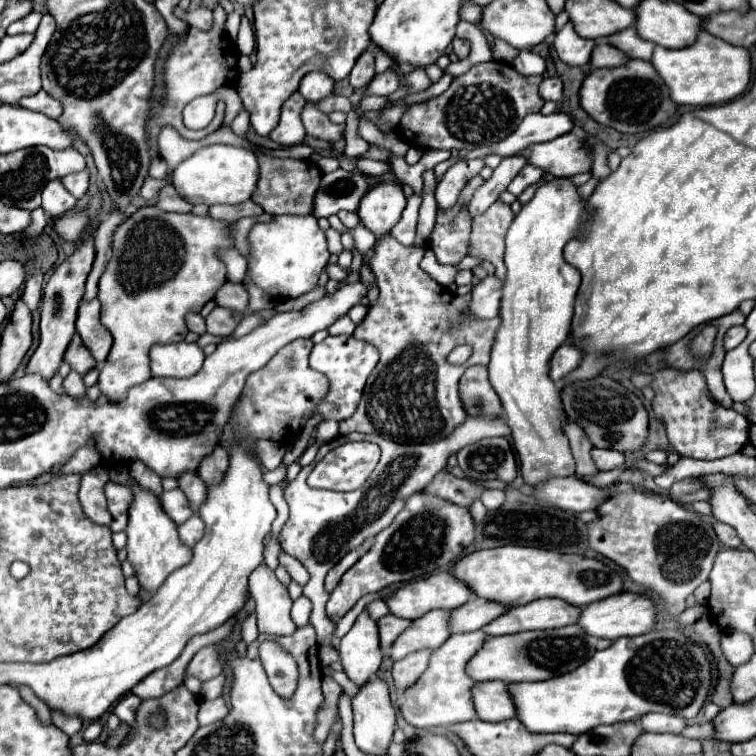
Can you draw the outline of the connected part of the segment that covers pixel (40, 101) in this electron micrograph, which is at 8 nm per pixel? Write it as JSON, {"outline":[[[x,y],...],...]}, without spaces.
{"outline":[[[39,90],[35,96],[27,96],[27,100],[23,100],[21,106],[27,110],[33,110],[33,112],[41,112],[53,120],[57,120],[63,114],[59,100],[49,96],[45,90]]]}

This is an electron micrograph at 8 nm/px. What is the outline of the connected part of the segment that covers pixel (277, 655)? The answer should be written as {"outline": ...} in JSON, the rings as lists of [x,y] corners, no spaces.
{"outline":[[[263,642],[261,644],[261,662],[269,676],[273,690],[279,696],[289,698],[295,692],[298,683],[299,674],[295,660],[287,652],[283,652],[283,648],[279,648],[279,644]]]}

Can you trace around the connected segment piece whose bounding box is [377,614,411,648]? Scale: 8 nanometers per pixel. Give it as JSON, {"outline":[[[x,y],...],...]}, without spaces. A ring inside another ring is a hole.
{"outline":[[[383,616],[377,620],[377,626],[379,626],[379,640],[381,640],[381,648],[389,648],[393,644],[393,640],[409,626],[411,622],[409,620],[403,620],[403,618],[397,618],[397,616]]]}

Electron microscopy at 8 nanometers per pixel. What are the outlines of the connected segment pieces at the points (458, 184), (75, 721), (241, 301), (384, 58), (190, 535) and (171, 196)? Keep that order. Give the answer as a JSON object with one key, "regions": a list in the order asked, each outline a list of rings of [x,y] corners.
{"regions":[[[[475,158],[475,160],[463,160],[463,162],[457,162],[455,166],[451,166],[445,176],[441,178],[441,182],[437,184],[437,190],[435,190],[435,200],[437,200],[437,210],[439,212],[445,212],[449,208],[453,208],[457,204],[457,198],[463,190],[463,186],[481,172],[481,168],[484,168],[483,160],[481,158]]],[[[51,710],[51,722],[61,728],[67,736],[73,736],[81,730],[83,726],[83,720],[79,716],[69,716],[69,714],[63,714],[59,710]]],[[[225,282],[223,288],[217,292],[215,302],[219,306],[231,308],[231,310],[239,310],[245,312],[247,310],[247,302],[249,302],[249,294],[243,288],[243,284],[233,284],[233,282]]],[[[377,50],[375,54],[375,72],[376,74],[383,73],[387,68],[394,66],[392,58],[385,54],[382,50]]],[[[191,516],[185,524],[179,526],[179,538],[185,546],[193,548],[203,538],[203,530],[205,530],[203,520],[199,516]]],[[[171,184],[165,186],[165,188],[159,192],[159,196],[157,196],[157,206],[163,208],[165,212],[191,212],[191,210],[193,210],[191,202],[183,200]]]]}

